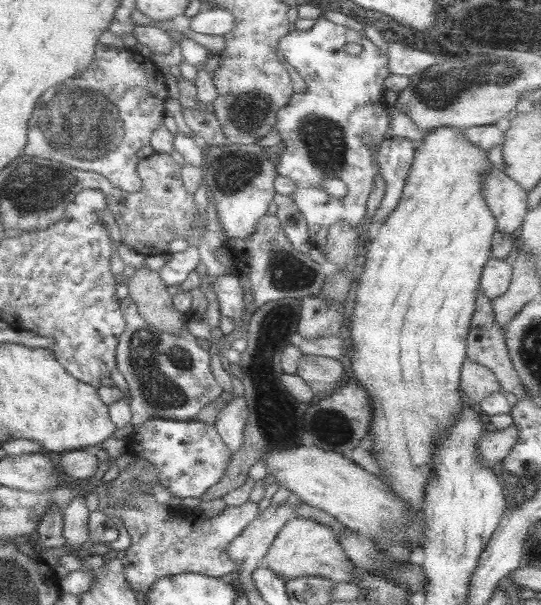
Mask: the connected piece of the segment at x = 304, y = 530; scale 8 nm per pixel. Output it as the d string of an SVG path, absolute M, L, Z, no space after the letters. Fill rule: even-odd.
M291 519L271 545L267 553L267 569L271 569L275 575L279 575L285 583L293 579L309 579L309 577L321 577L329 579L333 585L337 583L355 583L357 585L357 567L349 557L345 555L345 549L341 547L339 535L329 527L321 525L311 519Z

